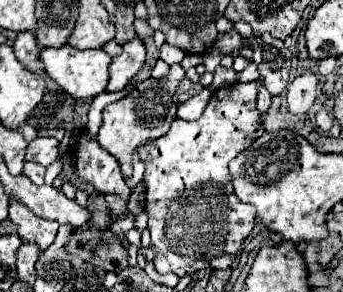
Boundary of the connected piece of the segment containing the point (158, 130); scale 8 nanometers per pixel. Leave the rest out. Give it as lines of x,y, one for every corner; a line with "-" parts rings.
172,64
170,72
164,78
160,80
148,78
140,82
138,88
134,88
128,96
104,108
102,126
100,126
96,140
104,150
108,150
118,160
124,178
132,176
132,150
138,144
152,140
152,138
160,138
168,132
172,120
176,118
176,106
178,106
174,90
184,76
186,76
186,70
180,64

